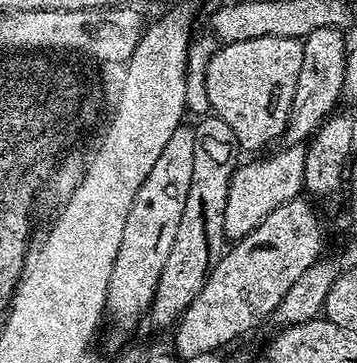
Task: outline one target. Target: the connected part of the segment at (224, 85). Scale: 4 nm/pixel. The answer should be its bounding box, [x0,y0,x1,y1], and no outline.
[206,38,304,154]

